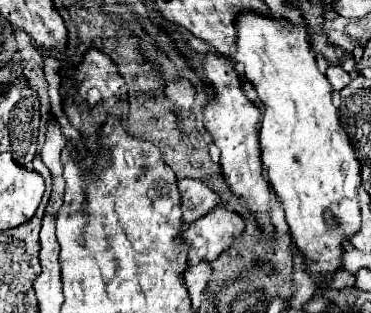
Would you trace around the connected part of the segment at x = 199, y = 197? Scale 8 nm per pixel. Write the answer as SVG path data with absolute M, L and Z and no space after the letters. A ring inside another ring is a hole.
M177 179L177 189L181 193L183 223L193 223L201 215L209 213L215 205L219 205L217 193L213 193L199 179Z

